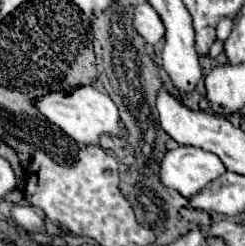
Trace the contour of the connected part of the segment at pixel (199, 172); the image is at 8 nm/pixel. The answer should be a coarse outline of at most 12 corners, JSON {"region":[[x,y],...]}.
{"region":[[176,147],[158,179],[190,197],[224,171],[214,153]]}

